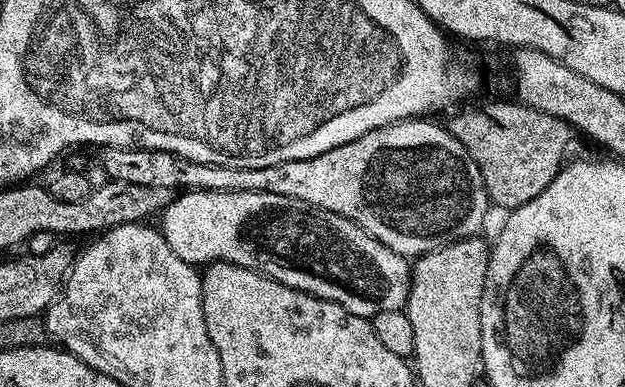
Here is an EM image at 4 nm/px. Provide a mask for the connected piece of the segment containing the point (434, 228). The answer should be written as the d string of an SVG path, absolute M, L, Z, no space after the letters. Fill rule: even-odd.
M416 117L407 118L400 122L390 122L386 126L376 128L372 132L368 132L364 136L352 140L348 144L340 144L340 148L332 148L328 152L320 152L320 156L312 156L304 160L288 160L280 164L268 164L268 168L228 168L227 166L217 166L216 164L200 164L196 160L181 158L180 156L169 154L163 150L145 150L139 146L107 146L101 151L102 170L106 173L105 177L111 182L144 184L148 188L168 188L175 192L185 192L187 190L236 192L237 190L247 190L248 192L279 194L280 196L288 196L292 200L304 200L304 204L315 206L316 208L327 210L328 212L336 212L340 216L352 220L360 228L364 228L364 232L368 232L368 236L372 236L376 240L380 240L380 244L392 248L392 252L404 254L407 259L413 260L417 258L419 254L427 254L436 248L447 246L449 242L459 242L465 238L475 237L475 235L481 231L478 229L486 222L486 213L492 210L490 197L486 195L484 180L480 176L480 168L476 168L476 160L472 160L472 156L468 156L468 148L464 148L464 144L460 144L460 140L456 140L456 136L452 136L445 125L437 126L436 123L430 121L434 120L423 120L421 117Z

